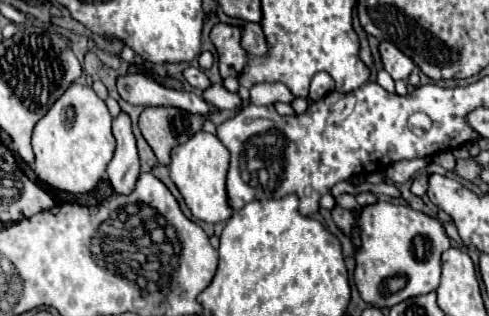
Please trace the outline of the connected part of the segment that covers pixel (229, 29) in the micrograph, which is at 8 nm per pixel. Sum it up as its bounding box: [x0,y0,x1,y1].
[211,23,247,77]

